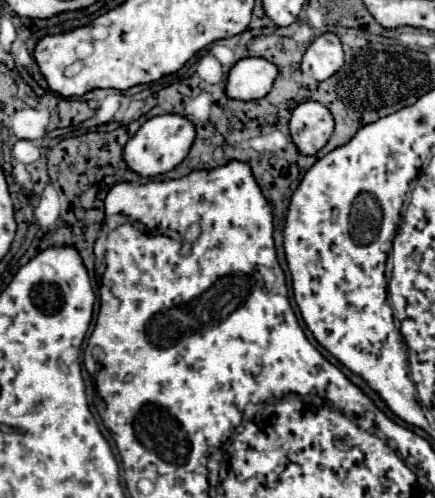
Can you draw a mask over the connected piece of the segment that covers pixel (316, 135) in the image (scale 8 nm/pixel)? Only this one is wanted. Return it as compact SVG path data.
M305 101L291 113L289 133L301 155L315 155L333 133L333 115L327 107Z

